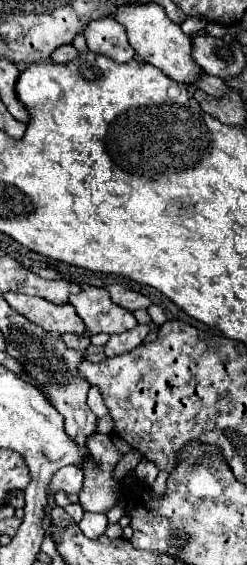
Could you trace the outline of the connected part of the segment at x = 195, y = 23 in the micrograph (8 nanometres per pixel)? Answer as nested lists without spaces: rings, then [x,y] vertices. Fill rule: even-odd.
[[[188,16],[180,28],[182,28],[182,32],[186,32],[186,34],[196,34],[196,32],[204,30],[204,26],[206,26],[206,20],[204,20],[204,18]]]

